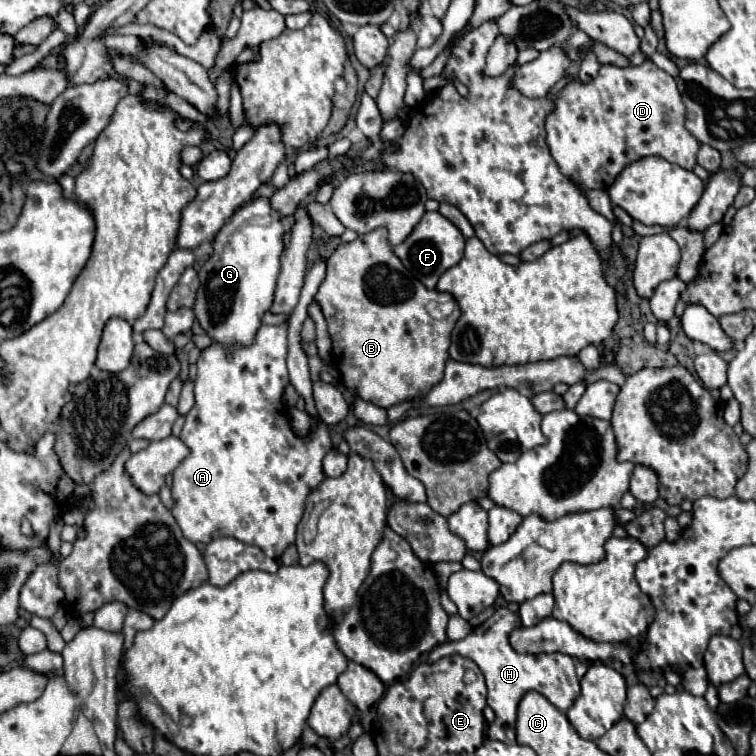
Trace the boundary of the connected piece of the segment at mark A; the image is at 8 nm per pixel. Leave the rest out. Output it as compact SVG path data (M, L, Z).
M287 324L281 326L261 326L255 342L249 348L235 348L233 352L233 360L229 362L225 356L225 350L221 348L221 344L211 344L207 350L201 352L199 362L197 362L197 380L195 380L195 406L191 408L191 412L185 418L185 426L181 432L181 440L183 444L187 444L189 448L189 456L175 468L173 472L173 516L181 526L181 532L187 540L191 540L193 544L197 542L211 542L213 538L219 536L233 536L245 544L253 544L259 546L269 558L279 560L283 550L295 542L295 534L297 534L297 524L303 518L303 508L307 502L307 496L327 478L323 472L323 456L333 448L331 442L331 434L329 434L329 426L323 424L323 420L317 422L317 428L311 428L311 432L307 436L295 436L295 432L291 430L291 424L283 412L283 390L289 384L288 370L285 366L285 358L287 358Z

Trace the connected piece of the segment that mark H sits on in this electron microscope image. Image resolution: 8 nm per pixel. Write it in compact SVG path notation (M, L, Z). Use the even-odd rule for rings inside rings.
M497 608L491 618L487 618L483 624L475 626L469 632L469 636L465 636L463 640L443 642L427 654L429 664L437 662L443 656L461 654L465 658L471 658L479 666L479 670L485 676L487 690L489 690L487 704L495 712L495 722L489 724L487 738L499 740L503 744L515 744L515 714L517 714L517 704L525 692L535 690L535 692L543 694L561 712L567 710L580 694L580 679L575 676L575 662L571 656L561 654L561 652L537 654L537 656L517 654L509 646L509 640L507 640L509 632L519 628L519 626L521 626L521 620L517 614L509 612L507 608Z

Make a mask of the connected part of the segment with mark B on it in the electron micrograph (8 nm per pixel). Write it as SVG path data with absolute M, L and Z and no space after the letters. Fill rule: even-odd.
M385 228L361 234L353 242L339 244L327 260L327 276L315 298L321 304L333 340L331 362L339 370L341 384L361 400L379 408L391 408L401 402L423 398L443 380L443 368L449 360L451 330L461 310L451 294L429 290L419 280L411 278L411 272L407 272L403 262L395 256Z

